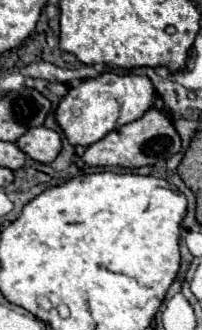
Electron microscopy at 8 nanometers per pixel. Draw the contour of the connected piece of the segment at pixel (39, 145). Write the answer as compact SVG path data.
M34 127L32 131L26 131L16 143L28 157L40 163L52 163L62 149L60 135L48 127Z

